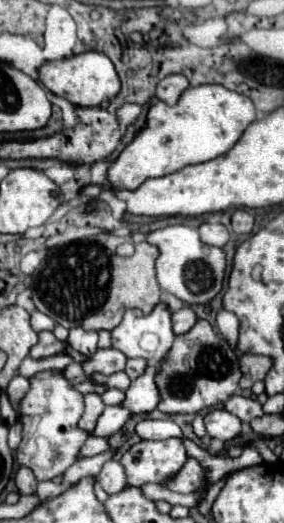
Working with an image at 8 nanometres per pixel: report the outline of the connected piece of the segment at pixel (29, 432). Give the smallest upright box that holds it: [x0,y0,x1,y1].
[17,371,89,481]

